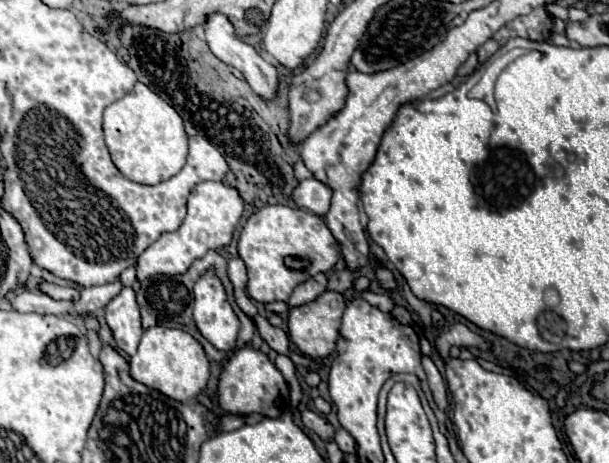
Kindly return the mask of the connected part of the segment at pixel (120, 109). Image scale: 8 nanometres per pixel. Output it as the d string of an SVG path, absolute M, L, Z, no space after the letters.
M136 83L128 95L104 109L102 129L112 163L134 183L158 185L174 177L186 163L188 135L180 115L144 83Z

